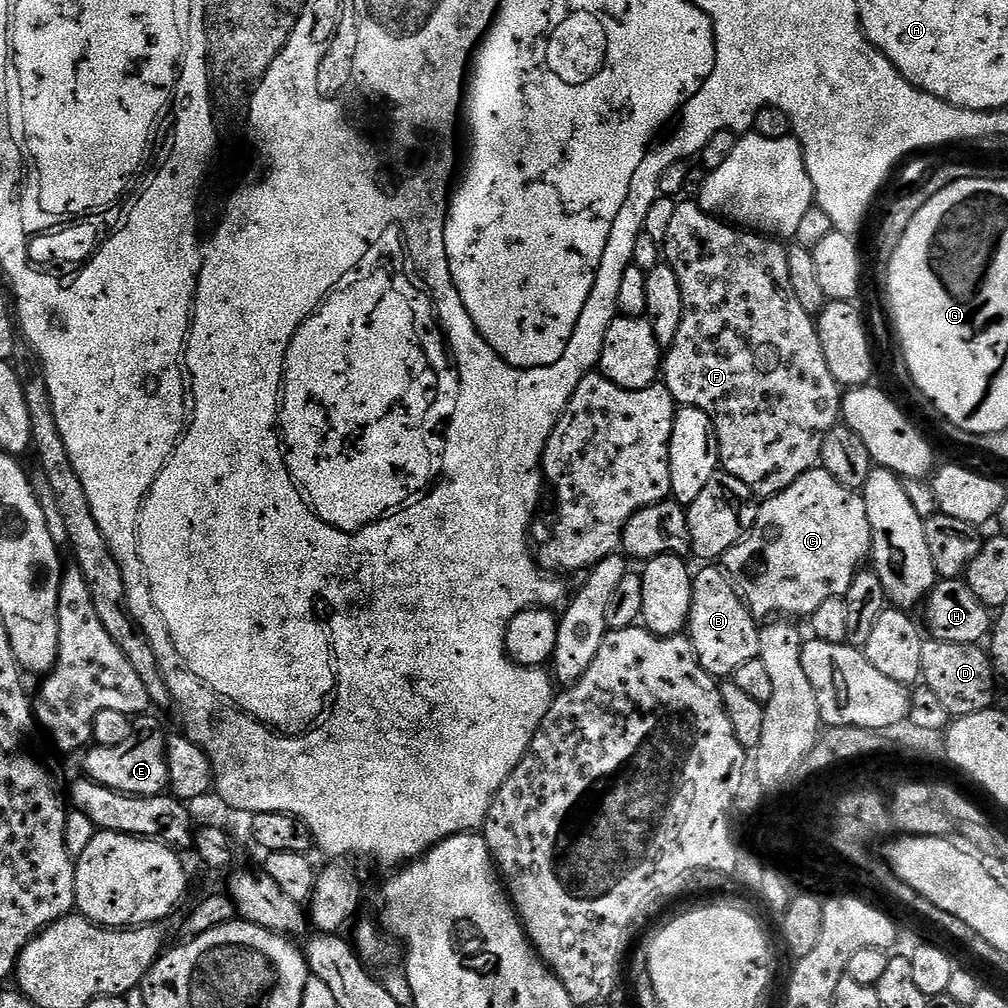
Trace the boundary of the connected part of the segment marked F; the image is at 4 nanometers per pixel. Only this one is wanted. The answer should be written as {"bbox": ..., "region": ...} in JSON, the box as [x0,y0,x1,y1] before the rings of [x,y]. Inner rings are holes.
{"bbox":[662,199,842,498],"region":[[[695,199],[677,203],[674,219],[666,229],[666,238],[662,241],[663,259],[678,274],[678,286],[682,286],[682,302],[684,303],[684,321],[678,326],[678,338],[663,353],[662,383],[670,390],[677,405],[685,408],[698,408],[710,414],[716,427],[716,437],[720,447],[720,468],[729,472],[738,482],[746,482],[757,498],[777,496],[786,486],[790,486],[802,474],[820,463],[822,442],[831,428],[835,428],[842,416],[842,386],[830,374],[830,366],[826,362],[826,354],[822,350],[820,335],[816,329],[816,320],[802,310],[802,302],[798,302],[798,294],[792,289],[790,266],[788,265],[788,248],[779,239],[769,238],[751,230],[741,230],[713,213],[705,212]]]}

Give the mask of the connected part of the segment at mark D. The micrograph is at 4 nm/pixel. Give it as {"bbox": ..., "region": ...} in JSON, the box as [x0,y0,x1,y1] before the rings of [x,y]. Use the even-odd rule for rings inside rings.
{"bbox":[922,639,998,716],"region":[[[925,639],[922,646],[923,687],[934,690],[948,712],[953,716],[969,716],[993,707],[996,701],[998,677],[992,666],[992,657],[983,652],[980,644],[963,644],[962,642],[942,642]]]}

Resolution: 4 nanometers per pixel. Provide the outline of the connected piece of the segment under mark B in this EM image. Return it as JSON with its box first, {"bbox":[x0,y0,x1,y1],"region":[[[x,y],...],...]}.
{"bbox":[686,566,761,677],"region":[[[704,566],[692,577],[692,605],[686,635],[698,654],[698,662],[711,676],[735,677],[738,666],[760,658],[761,625],[753,616],[736,585],[720,566]]]}

